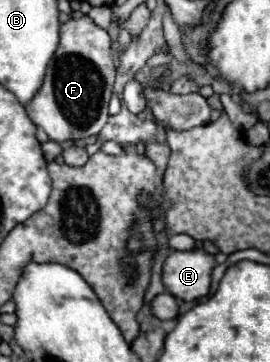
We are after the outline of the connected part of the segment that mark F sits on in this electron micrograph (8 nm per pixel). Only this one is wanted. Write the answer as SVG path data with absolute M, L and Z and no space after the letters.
M82 16L78 20L70 18L66 24L60 26L60 46L54 54L54 58L48 64L46 78L34 100L26 106L26 112L30 120L40 126L50 140L54 142L66 142L66 140L80 140L88 136L100 134L108 120L108 102L110 94L114 88L114 76L116 76L116 66L112 60L112 50L110 50L110 36L104 28L94 24L88 16Z

